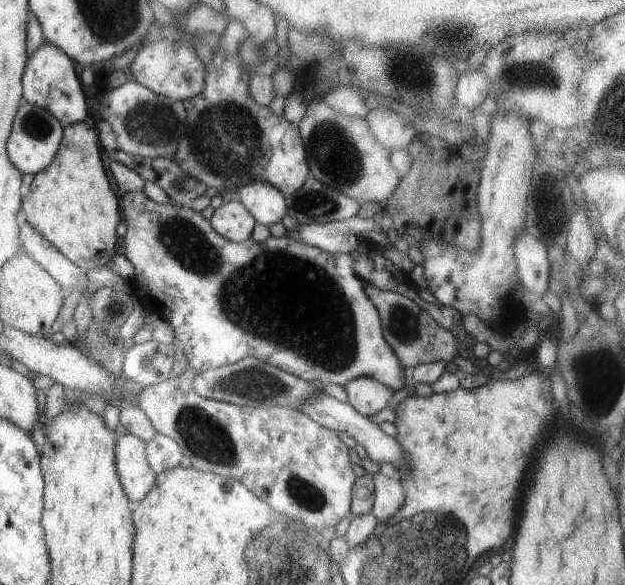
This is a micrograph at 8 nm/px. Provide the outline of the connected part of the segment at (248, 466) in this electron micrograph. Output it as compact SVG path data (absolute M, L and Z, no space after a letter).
M184 374L182 377L170 376L161 383L147 385L139 395L138 405L151 419L158 433L176 441L183 456L191 460L194 469L235 479L281 515L319 530L337 524L349 511L357 476L353 471L349 447L335 431L318 425L309 415L294 408L279 405L239 406L200 397L192 389L191 381L192 375Z

